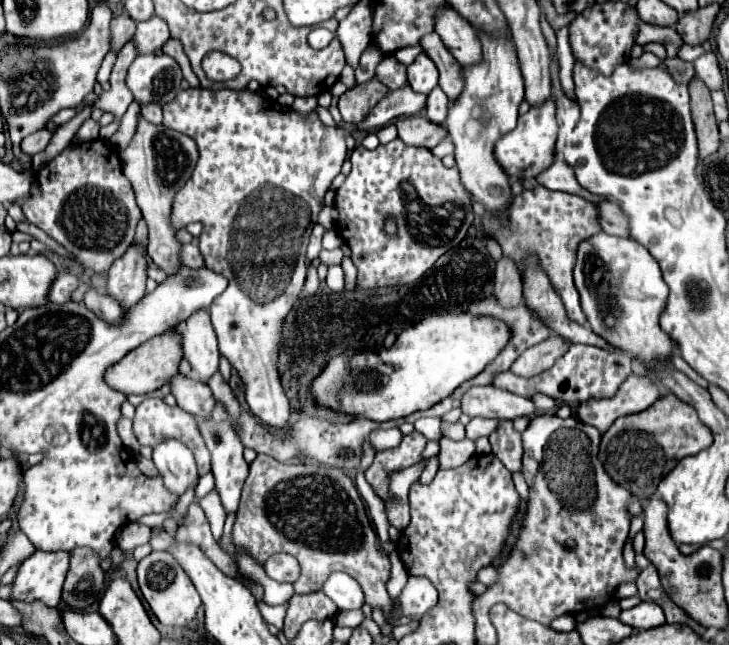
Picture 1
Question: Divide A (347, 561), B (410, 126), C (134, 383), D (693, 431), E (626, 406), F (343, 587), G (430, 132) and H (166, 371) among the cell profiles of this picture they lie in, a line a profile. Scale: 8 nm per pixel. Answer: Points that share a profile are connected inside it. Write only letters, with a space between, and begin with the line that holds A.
A
B G
C H
D
E
F

